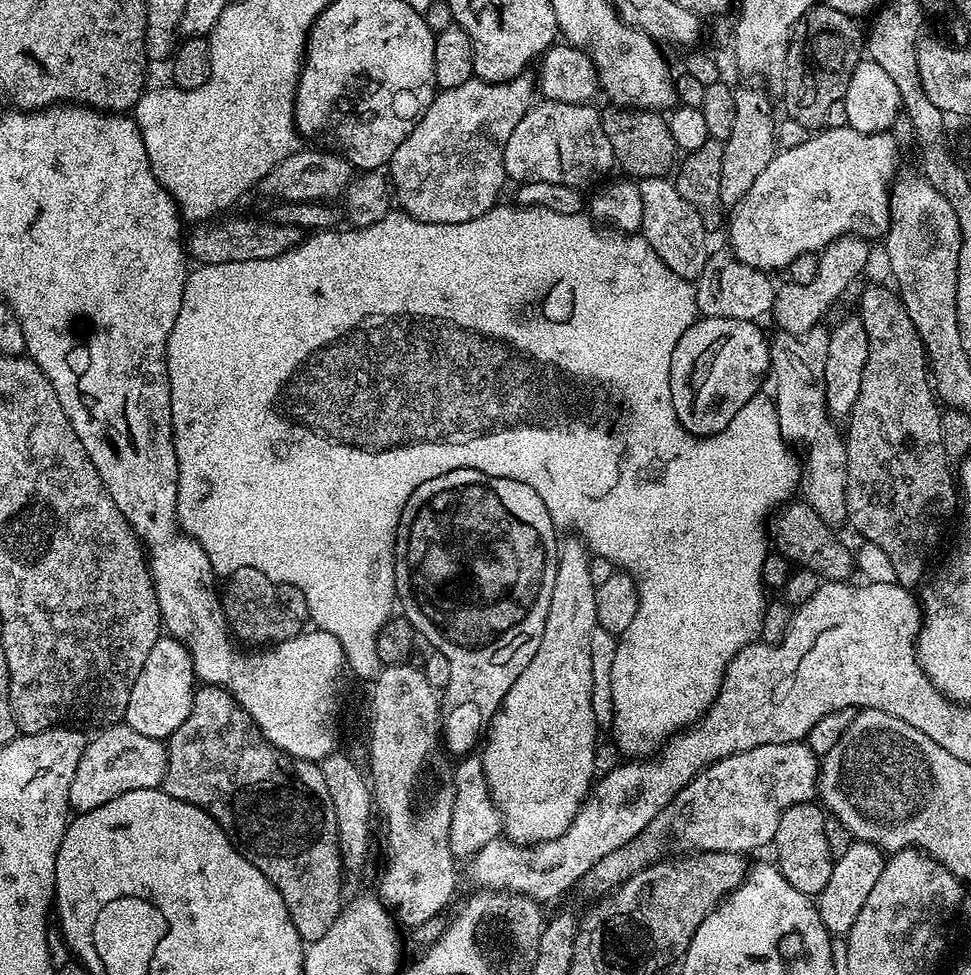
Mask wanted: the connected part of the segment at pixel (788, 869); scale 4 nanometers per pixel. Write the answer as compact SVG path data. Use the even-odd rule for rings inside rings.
M809 802L790 806L790 810L782 814L774 841L775 848L774 863L780 869L782 878L786 878L786 882L790 882L794 890L810 898L819 897L820 892L826 890L834 857L830 854L829 844L826 843L826 812L819 803Z

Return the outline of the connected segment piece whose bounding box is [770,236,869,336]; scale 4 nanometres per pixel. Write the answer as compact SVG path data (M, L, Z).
M843 236L830 242L819 253L816 273L805 284L780 284L776 289L776 300L772 303L771 319L776 319L776 328L792 336L806 334L819 325L828 312L828 307L855 282L860 271L868 264L869 241L862 236Z

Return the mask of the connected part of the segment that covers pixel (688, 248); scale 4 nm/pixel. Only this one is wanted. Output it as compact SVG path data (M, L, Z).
M651 176L639 181L642 196L642 220L639 231L644 240L662 258L662 262L678 278L696 281L702 274L702 266L710 259L708 244L704 241L706 229L698 210L678 194L676 186L668 176Z

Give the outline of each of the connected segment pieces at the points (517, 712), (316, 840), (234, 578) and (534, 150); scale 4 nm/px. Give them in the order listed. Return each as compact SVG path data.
M568 534L565 536L568 537L565 540L563 537L556 549L556 577L554 578L554 590L550 594L550 610L546 614L546 630L542 630L542 646L538 646L538 654L534 654L534 658L530 658L530 666L526 666L526 670L522 670L522 674L518 674L518 682L514 682L514 686L510 686L510 694L506 694L506 698L500 704L500 709L493 716L492 723L486 732L486 739L482 744L482 749L484 748L484 752L482 751L484 777L489 790L492 791L492 800L500 812L503 835L507 839L525 846L540 844L544 840L553 840L563 834L574 822L580 807L586 803L598 776L598 771L596 772L596 731L598 731L598 725L594 706L591 705L594 677L590 656L591 636L598 628L596 622L596 585L591 577L588 545L580 539L579 535Z
M200 684L197 687L194 702L190 706L190 714L186 714L186 722L182 722L182 726L178 726L178 730L174 730L174 734L168 737L166 747L168 749L168 765L162 785L164 792L182 802L190 802L194 806L206 810L206 814L210 814L210 818L214 818L214 822L218 822L218 826L222 826L222 830L228 835L233 846L243 854L246 862L258 866L258 870L262 870L262 874L266 874L266 878L270 878L270 882L274 882L278 894L282 894L282 902L286 902L286 910L290 910L290 922L294 922L294 930L298 930L305 945L318 942L318 938L325 936L326 930L330 930L330 926L334 926L334 922L338 918L342 907L340 887L343 886L344 879L346 879L338 850L338 822L334 820L334 805L330 803L330 793L326 790L326 778L322 778L319 763L311 760L299 760L275 748L259 732L256 723L240 708L239 702L225 688L218 688L213 684Z
M239 568L234 574L227 577L222 588L222 603L224 617L228 620L228 631L241 645L244 646L271 646L281 644L290 638L300 635L301 621L290 618L285 608L278 603L276 583L262 570L253 568Z
M541 99L533 103L532 109L514 126L514 134L510 134L510 142L506 142L504 151L504 174L509 181L516 180L517 185L530 182L558 182L562 186L583 189L584 184L596 180L599 176L607 177L608 171L616 164L616 155L610 146L610 138L606 138L606 130L602 130L601 109L592 108L591 103L567 104L557 100Z

